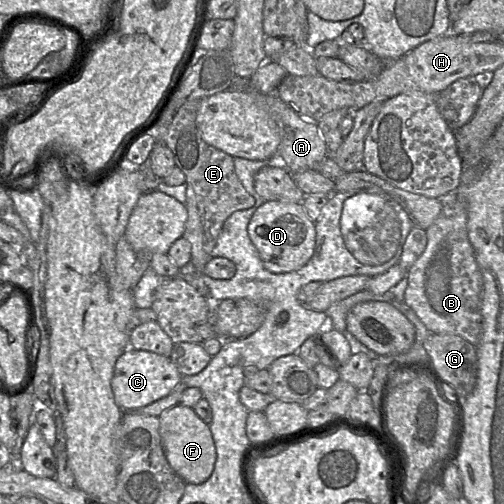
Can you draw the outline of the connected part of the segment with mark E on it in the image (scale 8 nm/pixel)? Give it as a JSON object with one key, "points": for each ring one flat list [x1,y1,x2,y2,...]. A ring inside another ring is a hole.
{"points":[[189,100,181,105,164,134,164,143,172,151,175,164,185,175,186,183,186,209,188,217,185,225,184,237,191,244,191,263,195,272,199,274,181,274,181,276,193,286,201,295,208,297,209,289,202,279,205,265,212,258,211,252,214,249,223,224,228,217,236,211,251,208,255,204,254,198,249,195,239,181,235,169,233,157,225,152,210,146,202,137,196,126,196,116,201,100]]}

